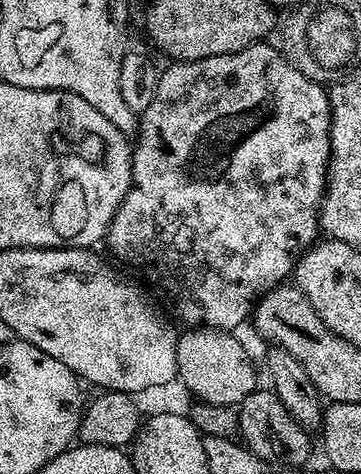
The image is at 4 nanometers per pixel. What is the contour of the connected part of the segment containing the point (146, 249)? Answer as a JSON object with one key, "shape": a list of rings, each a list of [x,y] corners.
{"shape":[[[262,40],[227,56],[207,56],[194,62],[173,62],[161,70],[155,100],[139,116],[139,125],[132,147],[133,181],[126,198],[110,222],[107,233],[109,250],[133,270],[145,274],[154,291],[158,290],[173,305],[173,310],[189,328],[236,331],[236,326],[246,325],[260,295],[280,286],[292,275],[297,259],[314,245],[319,238],[319,211],[325,196],[329,173],[329,125],[333,112],[329,109],[328,89],[320,82],[313,82],[299,68],[287,61],[276,45],[268,46]]]}

